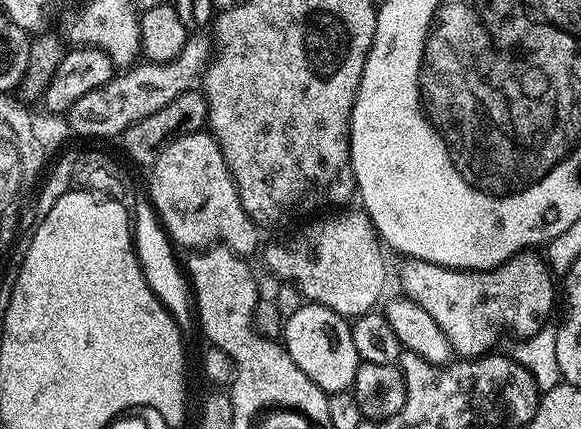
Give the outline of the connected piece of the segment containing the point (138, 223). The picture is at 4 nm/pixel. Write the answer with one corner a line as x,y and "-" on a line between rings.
145,190
137,193
132,204
132,232
134,235
134,249
141,270
144,271
145,281
156,294
159,304
170,312
174,322
181,327
183,334
188,337
194,329
194,311
192,308
192,291
189,280
184,274
180,261
174,255
175,246
169,234
163,227
158,215
154,212
153,204

